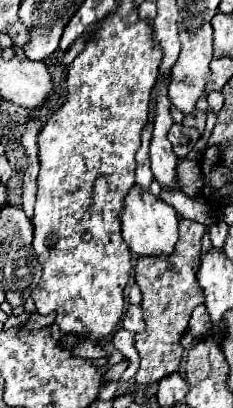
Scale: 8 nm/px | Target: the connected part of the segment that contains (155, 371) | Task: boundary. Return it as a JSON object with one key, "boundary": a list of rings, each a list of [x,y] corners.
{"boundary":[[[179,220],[179,238],[175,252],[167,258],[139,258],[135,266],[135,282],[143,292],[143,320],[147,324],[145,332],[135,334],[135,348],[141,358],[141,366],[137,370],[137,384],[153,384],[161,378],[177,372],[177,366],[183,356],[183,348],[179,344],[181,336],[187,330],[187,322],[195,306],[203,304],[203,290],[197,282],[197,268],[201,260],[201,240],[207,232],[205,224],[193,220]]]}

